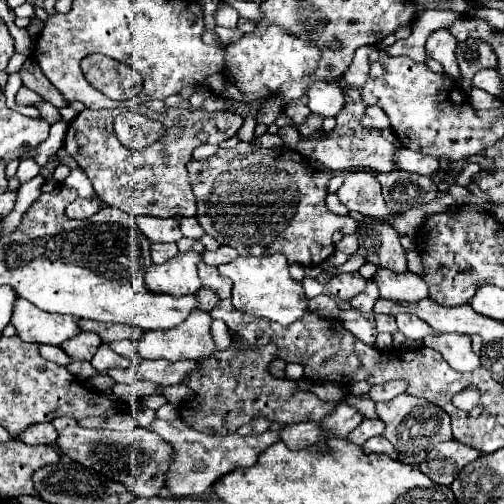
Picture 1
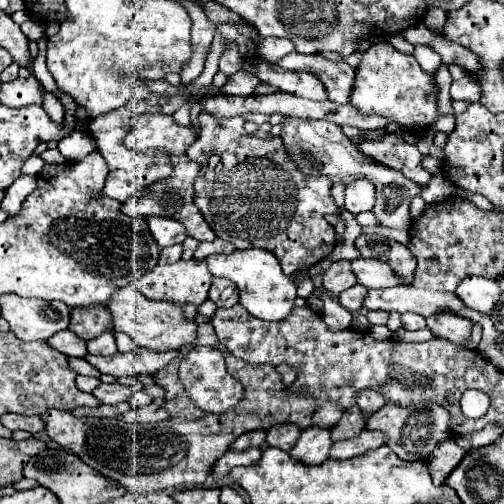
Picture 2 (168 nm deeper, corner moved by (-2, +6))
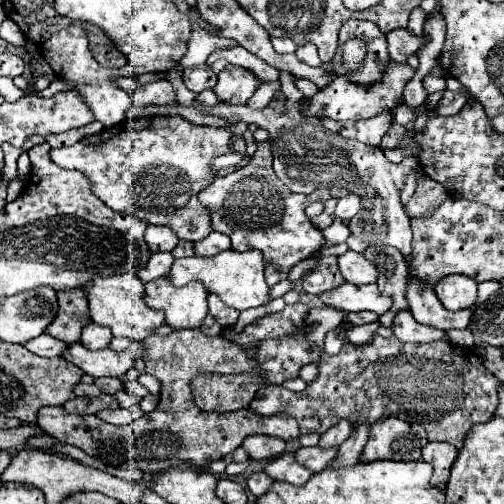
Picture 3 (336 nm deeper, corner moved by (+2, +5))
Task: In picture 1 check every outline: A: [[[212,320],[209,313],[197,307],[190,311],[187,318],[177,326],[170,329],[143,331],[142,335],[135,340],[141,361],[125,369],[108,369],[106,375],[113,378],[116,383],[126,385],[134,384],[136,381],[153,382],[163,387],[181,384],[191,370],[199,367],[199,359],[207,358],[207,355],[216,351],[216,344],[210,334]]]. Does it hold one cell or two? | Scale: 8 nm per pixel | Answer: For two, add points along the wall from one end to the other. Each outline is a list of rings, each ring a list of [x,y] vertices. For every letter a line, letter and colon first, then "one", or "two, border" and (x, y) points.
A: two, border (141, 359), (162, 358), (169, 361), (193, 359), (197, 362)

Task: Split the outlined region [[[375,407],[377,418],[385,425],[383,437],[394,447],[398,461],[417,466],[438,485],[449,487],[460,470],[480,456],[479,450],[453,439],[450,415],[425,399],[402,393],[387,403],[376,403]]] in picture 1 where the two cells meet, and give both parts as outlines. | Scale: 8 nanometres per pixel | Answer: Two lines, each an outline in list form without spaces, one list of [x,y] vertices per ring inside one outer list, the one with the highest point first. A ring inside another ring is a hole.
[[[402,393],[387,403],[376,403],[375,407],[377,418],[385,425],[383,437],[394,447],[398,461],[403,464],[420,465],[439,442],[453,440],[450,415],[425,399]]]
[[[454,439],[447,440],[434,446],[417,468],[426,474],[430,481],[449,487],[458,477],[460,470],[469,462],[474,462],[478,456],[479,450]]]

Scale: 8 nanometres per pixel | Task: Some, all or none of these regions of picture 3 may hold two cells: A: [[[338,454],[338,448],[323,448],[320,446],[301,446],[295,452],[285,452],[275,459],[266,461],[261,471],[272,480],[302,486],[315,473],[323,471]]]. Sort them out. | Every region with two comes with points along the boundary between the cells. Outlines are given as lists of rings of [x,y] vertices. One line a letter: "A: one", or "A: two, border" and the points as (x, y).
A: two, border (294, 452), (293, 457), (301, 465), (309, 468), (314, 473)

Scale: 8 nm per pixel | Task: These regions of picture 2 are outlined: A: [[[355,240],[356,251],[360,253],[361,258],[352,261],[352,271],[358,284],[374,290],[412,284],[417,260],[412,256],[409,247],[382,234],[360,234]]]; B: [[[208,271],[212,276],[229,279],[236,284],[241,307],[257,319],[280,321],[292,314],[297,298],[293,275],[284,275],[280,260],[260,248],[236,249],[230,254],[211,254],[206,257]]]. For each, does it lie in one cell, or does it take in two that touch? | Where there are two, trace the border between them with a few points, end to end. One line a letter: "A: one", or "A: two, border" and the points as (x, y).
A: two, border (361, 257), (374, 257), (384, 261), (395, 272), (402, 283)
B: one

